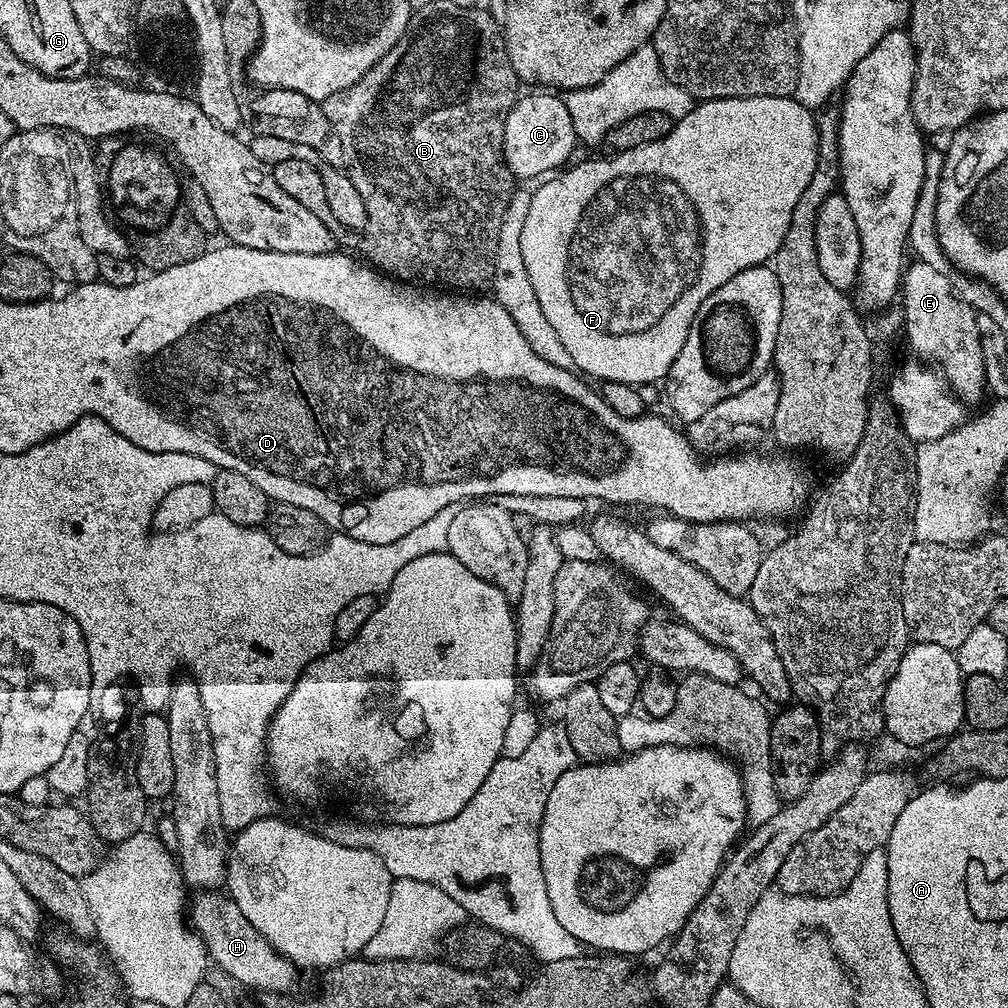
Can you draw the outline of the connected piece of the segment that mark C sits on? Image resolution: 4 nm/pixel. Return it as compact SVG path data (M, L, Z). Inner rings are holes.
M548 90L529 92L532 93L525 100L517 99L506 118L504 131L504 161L517 181L531 176L544 178L563 169L573 159L572 151L578 148L574 122L570 122L570 110L566 110L563 99Z

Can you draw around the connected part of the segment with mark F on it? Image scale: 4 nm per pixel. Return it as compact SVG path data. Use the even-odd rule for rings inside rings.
M727 96L721 100L699 101L686 115L679 117L670 134L658 142L646 142L634 150L604 158L608 160L573 163L559 174L545 179L541 183L545 184L530 196L530 211L526 213L526 226L522 226L522 262L526 262L530 286L534 286L534 294L538 294L546 322L554 326L562 346L566 346L566 354L574 358L576 368L585 377L597 376L600 382L652 386L657 383L655 380L663 381L670 366L674 366L674 358L678 358L678 350L682 350L682 342L686 342L690 334L690 326L702 302L706 302L718 286L726 286L734 274L767 265L775 257L786 238L786 230L790 230L790 214L794 214L802 190L806 190L810 178L814 178L817 158L818 134L813 109L802 106L792 96Z

